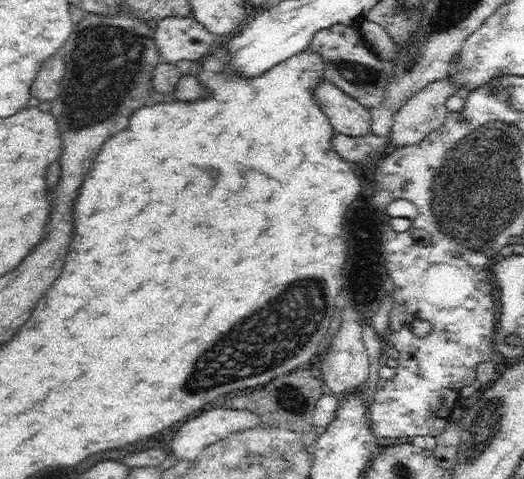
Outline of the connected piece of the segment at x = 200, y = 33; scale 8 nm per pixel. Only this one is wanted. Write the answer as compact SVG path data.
M167 16L167 18L158 21L156 29L153 31L161 59L167 63L177 63L182 60L199 62L212 51L219 41L219 38L211 34L194 16L187 16L187 18Z

